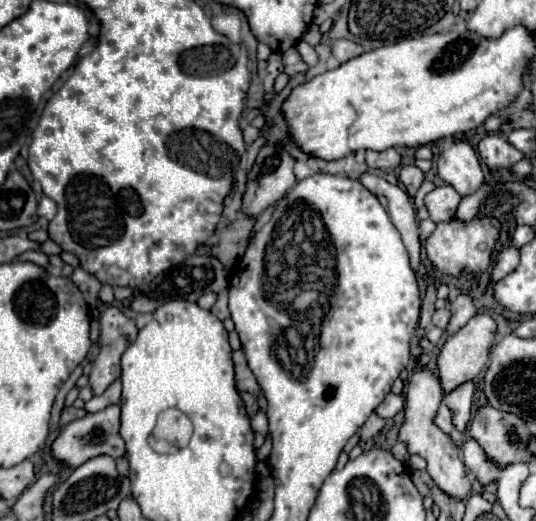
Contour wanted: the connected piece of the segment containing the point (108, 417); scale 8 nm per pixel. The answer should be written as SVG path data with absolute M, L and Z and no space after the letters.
M110 404L96 414L86 414L84 418L62 426L58 438L52 442L52 456L68 468L78 468L86 460L100 454L112 458L120 458L126 454L126 446L120 436L120 404Z

